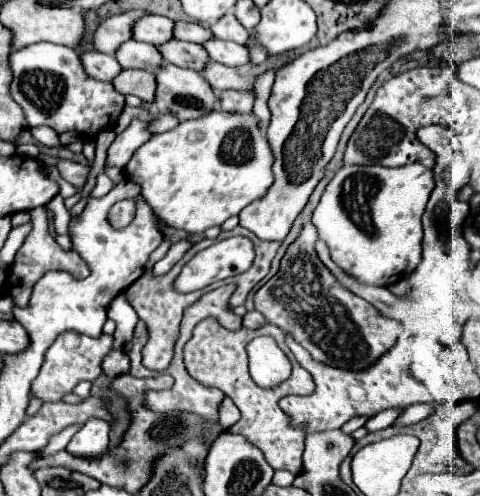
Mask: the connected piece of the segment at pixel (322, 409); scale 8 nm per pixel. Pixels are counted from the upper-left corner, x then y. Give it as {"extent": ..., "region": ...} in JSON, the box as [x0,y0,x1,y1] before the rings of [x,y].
{"extent":[279,335,433,435],"region":[[[287,335],[287,345],[293,351],[297,363],[313,375],[317,387],[307,397],[297,397],[297,395],[283,397],[279,401],[279,407],[283,407],[283,411],[287,413],[291,425],[303,427],[307,435],[311,435],[313,431],[339,429],[343,423],[347,423],[353,417],[373,417],[385,409],[407,409],[417,403],[433,403],[433,397],[427,391],[427,387],[411,375],[409,371],[411,353],[405,349],[403,343],[397,343],[367,371],[345,371],[313,361],[311,355],[301,345],[297,345],[289,335]]]}

